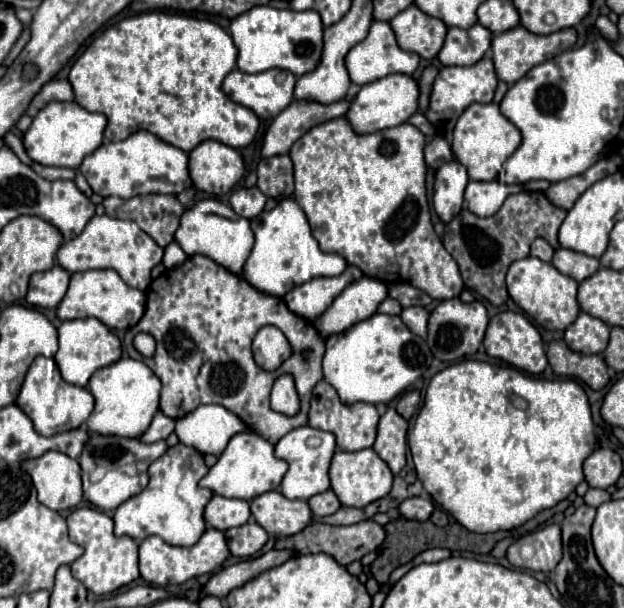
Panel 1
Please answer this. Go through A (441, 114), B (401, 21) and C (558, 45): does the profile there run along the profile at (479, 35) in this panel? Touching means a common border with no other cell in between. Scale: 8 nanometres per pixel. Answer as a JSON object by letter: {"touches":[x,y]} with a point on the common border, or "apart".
{"A":{"touches":[467,64]},"B":{"touches":[443,42]},"C":{"touches":[491,43]}}

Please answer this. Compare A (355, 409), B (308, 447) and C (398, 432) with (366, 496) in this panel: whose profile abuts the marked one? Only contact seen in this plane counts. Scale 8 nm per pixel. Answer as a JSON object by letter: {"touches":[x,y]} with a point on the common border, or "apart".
{"A":{"touches":[353,451]},"B":{"touches":[329,468]},"C":{"touches":[383,460]}}

